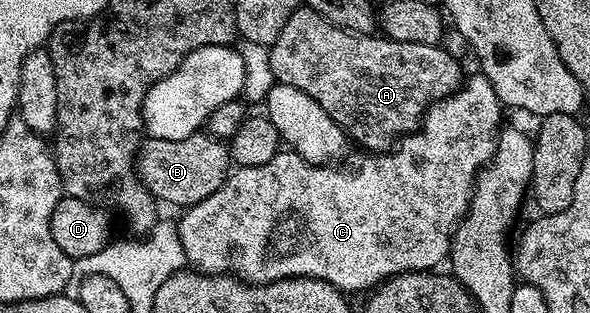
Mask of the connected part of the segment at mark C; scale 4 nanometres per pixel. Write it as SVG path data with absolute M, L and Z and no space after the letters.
M475 73L467 78L459 86L457 91L445 95L438 102L430 104L426 108L426 114L422 117L420 129L415 129L408 135L403 135L395 142L394 146L385 153L370 153L359 161L355 167L338 167L342 165L311 165L293 151L293 149L282 149L272 161L259 167L238 167L231 170L227 175L225 183L212 197L204 197L196 205L185 208L181 212L182 221L177 222L180 245L186 254L187 264L195 271L201 271L203 275L224 275L233 273L243 283L261 285L264 283L275 283L281 279L292 277L312 277L323 279L343 293L350 291L362 291L373 288L375 285L387 280L391 275L403 275L406 271L428 271L438 269L447 262L450 254L450 239L454 235L454 228L461 221L470 205L470 193L474 189L474 181L479 171L489 164L490 158L494 156L494 150L498 144L498 133L503 126L502 111L504 105L496 97L496 89L487 81L486 76Z

